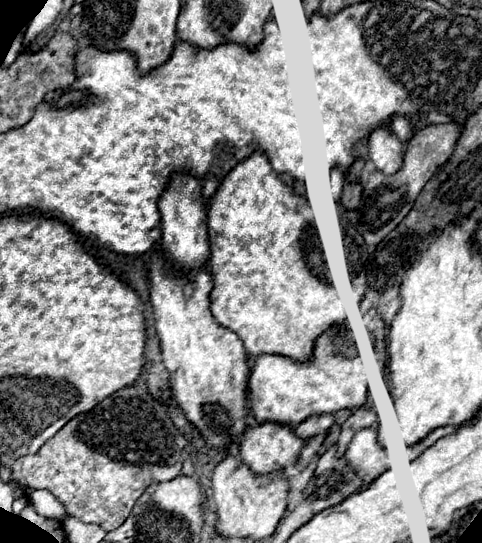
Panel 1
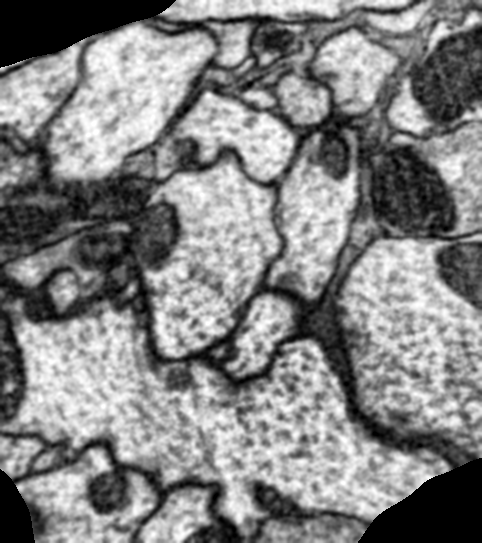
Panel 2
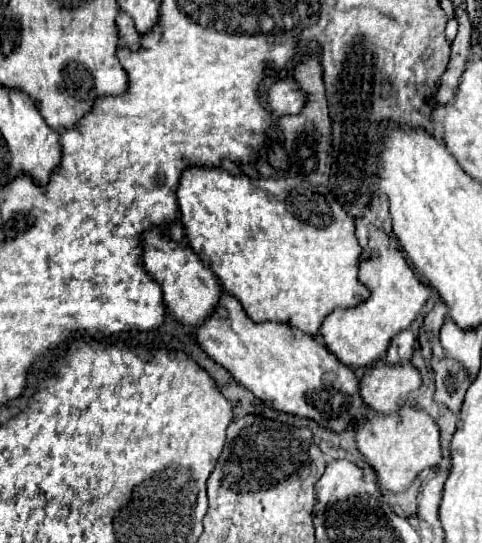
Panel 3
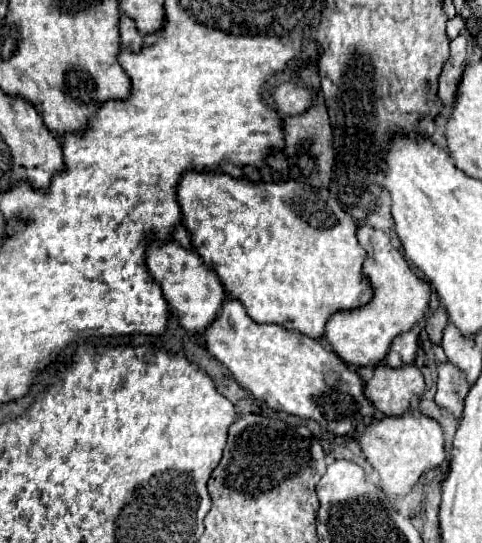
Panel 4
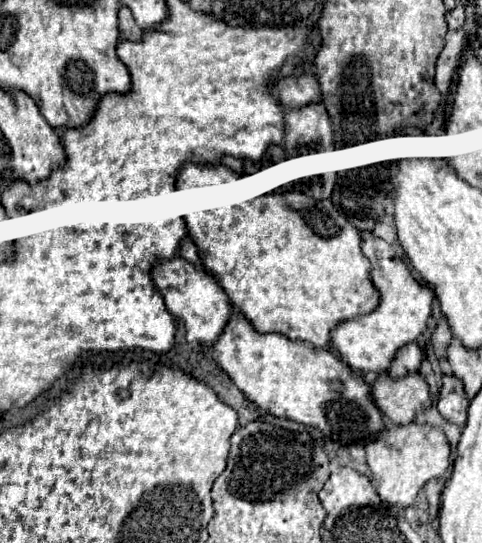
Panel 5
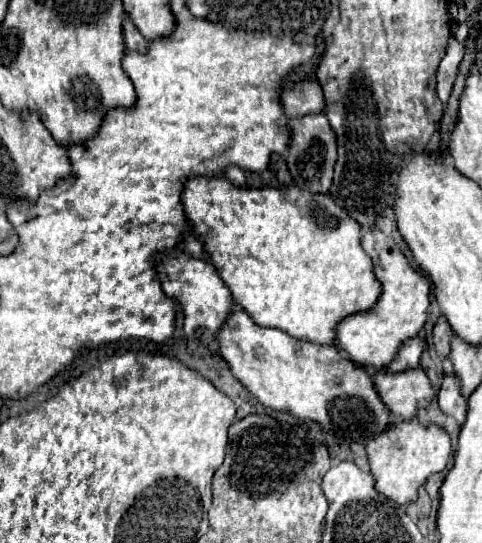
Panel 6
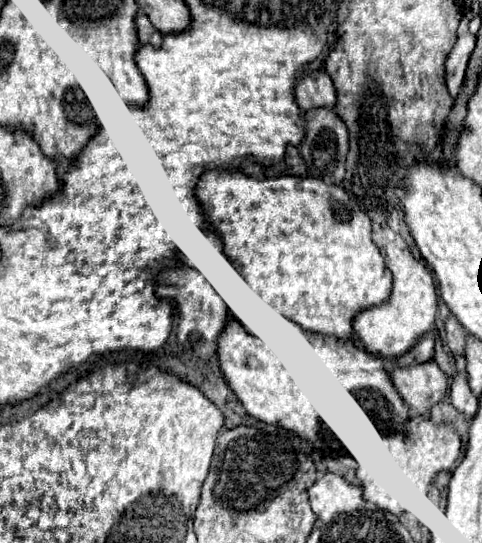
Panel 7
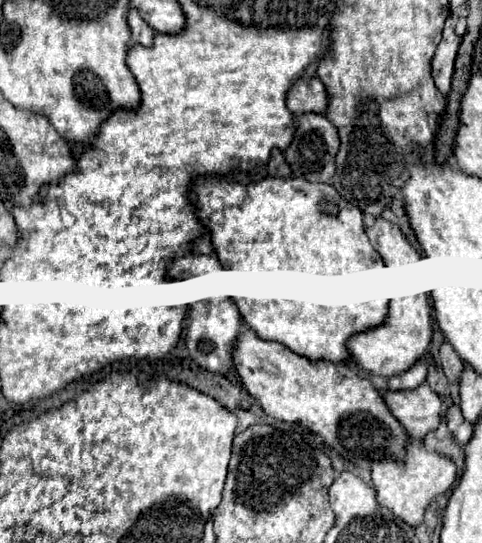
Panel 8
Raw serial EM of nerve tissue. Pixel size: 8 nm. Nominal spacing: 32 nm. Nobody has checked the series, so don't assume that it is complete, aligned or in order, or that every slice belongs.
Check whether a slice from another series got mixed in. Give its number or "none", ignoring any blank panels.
none

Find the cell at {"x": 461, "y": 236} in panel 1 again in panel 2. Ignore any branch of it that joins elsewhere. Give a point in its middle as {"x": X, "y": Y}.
{"x": 134, "y": 79}

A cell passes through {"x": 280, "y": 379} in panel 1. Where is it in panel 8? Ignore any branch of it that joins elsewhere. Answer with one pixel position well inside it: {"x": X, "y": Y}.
{"x": 387, "y": 352}

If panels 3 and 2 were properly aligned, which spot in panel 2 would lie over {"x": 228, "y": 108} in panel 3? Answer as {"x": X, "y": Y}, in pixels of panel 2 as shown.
{"x": 90, "y": 336}

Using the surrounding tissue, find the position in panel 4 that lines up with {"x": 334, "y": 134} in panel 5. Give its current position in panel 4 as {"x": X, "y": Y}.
{"x": 336, "y": 142}

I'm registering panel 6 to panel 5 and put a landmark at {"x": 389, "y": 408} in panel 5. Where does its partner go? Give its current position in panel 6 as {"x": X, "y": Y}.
{"x": 387, "y": 401}

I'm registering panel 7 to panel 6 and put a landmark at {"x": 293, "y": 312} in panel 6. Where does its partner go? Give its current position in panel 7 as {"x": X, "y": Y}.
{"x": 307, "y": 301}

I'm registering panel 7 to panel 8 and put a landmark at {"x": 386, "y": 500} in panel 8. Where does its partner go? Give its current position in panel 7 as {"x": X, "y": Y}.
{"x": 373, "y": 495}

